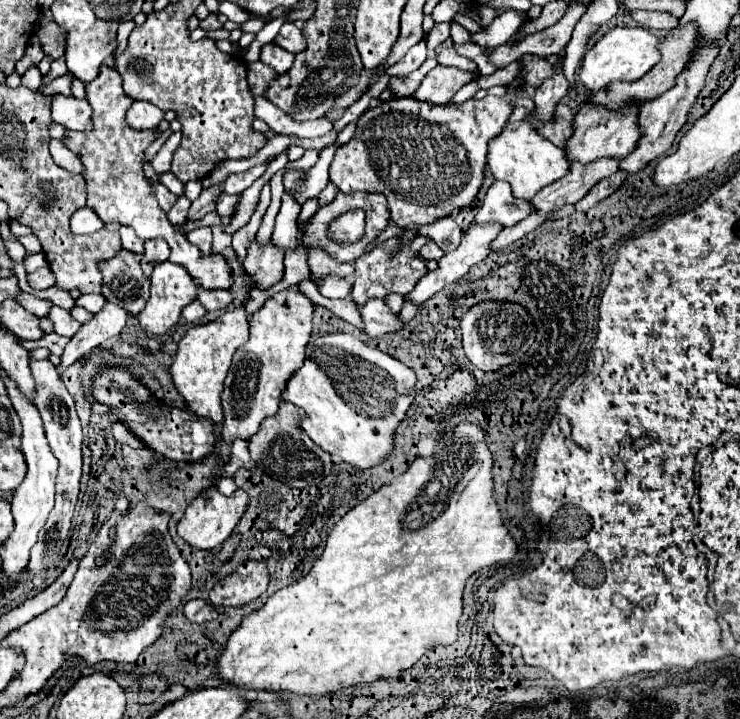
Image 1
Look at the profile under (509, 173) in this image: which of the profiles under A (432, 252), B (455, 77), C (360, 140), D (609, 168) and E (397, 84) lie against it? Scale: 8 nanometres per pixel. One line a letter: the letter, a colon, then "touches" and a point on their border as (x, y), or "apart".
A: apart
B: apart
C: touches (489, 142)
D: touches (552, 182)
E: apart

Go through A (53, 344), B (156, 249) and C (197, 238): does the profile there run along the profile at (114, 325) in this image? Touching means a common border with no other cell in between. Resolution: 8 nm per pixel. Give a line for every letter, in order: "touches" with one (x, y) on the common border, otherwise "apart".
A: touches (65, 346)
B: apart
C: apart

